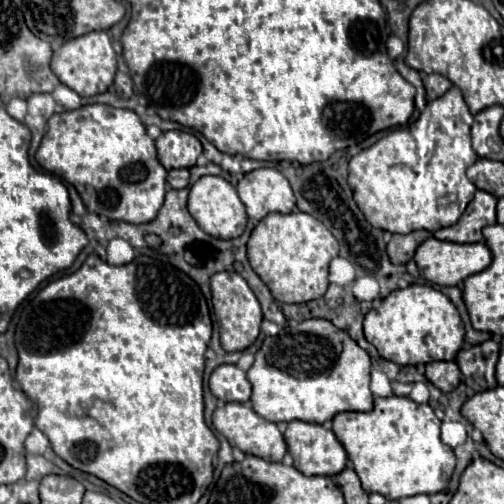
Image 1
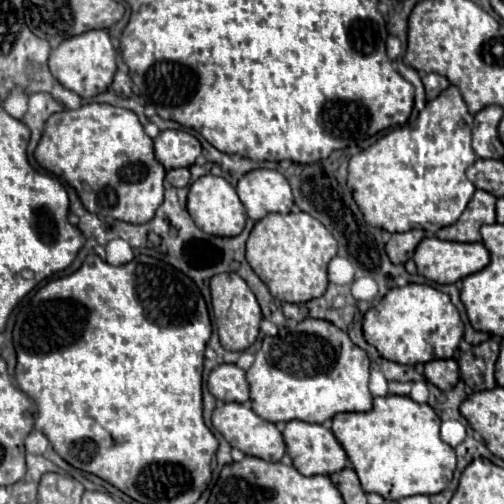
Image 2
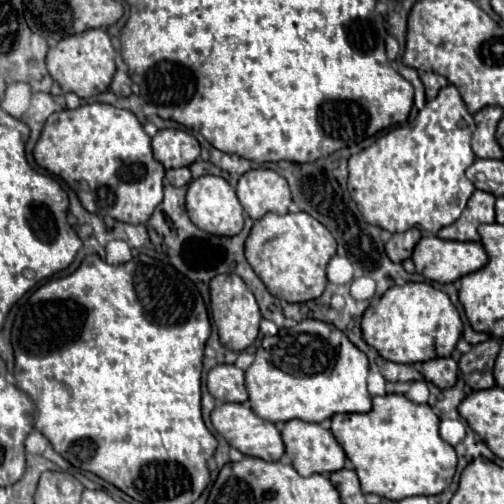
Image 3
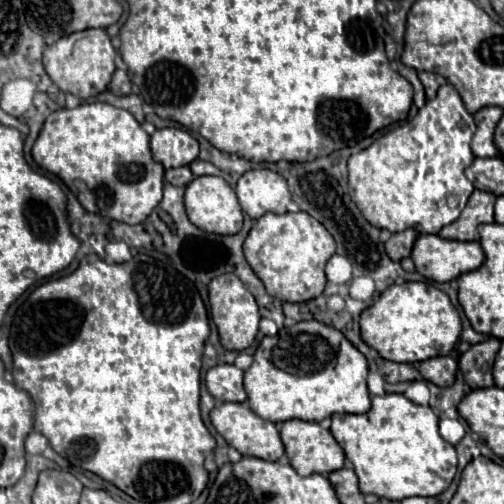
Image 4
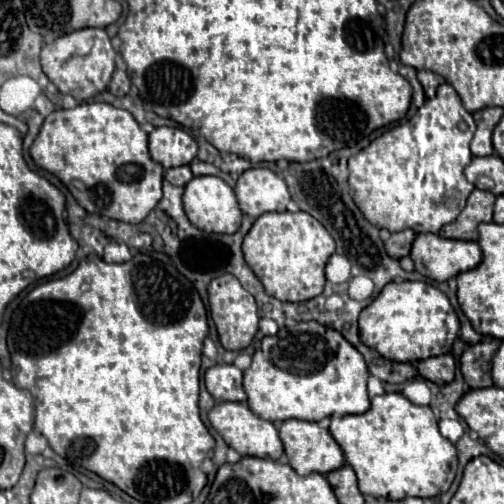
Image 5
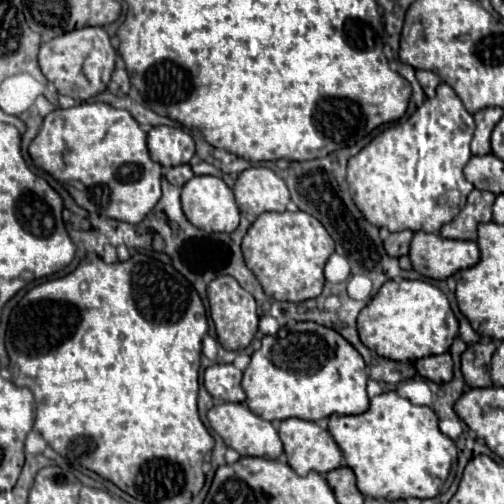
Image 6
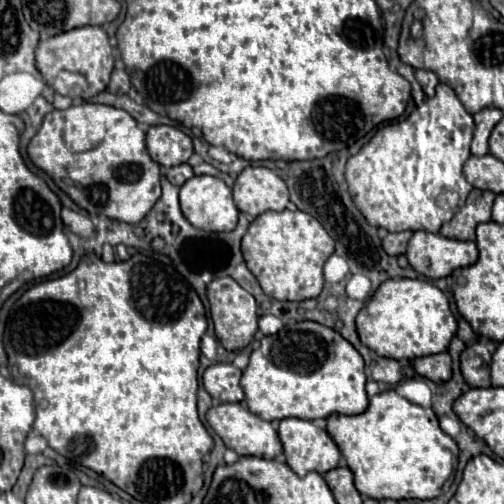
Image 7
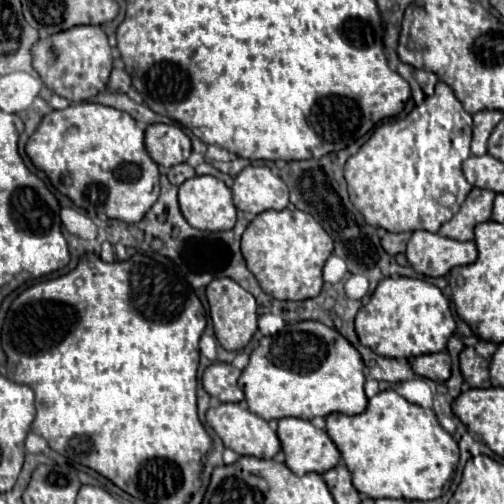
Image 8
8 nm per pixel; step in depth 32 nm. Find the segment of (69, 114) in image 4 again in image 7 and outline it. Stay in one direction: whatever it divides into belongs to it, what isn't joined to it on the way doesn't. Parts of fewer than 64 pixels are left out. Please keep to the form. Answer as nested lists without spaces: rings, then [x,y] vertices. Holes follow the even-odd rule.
[[[82,102],[66,110],[52,110],[30,140],[28,156],[34,166],[44,170],[62,192],[92,216],[104,214],[120,222],[138,224],[160,198],[160,166],[148,156],[144,132],[128,112],[112,106]]]

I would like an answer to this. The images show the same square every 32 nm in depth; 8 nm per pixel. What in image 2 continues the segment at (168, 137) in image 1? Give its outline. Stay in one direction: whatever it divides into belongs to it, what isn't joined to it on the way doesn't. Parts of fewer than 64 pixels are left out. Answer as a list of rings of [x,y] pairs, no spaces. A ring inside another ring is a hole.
[[[162,130],[154,138],[154,156],[166,170],[192,166],[200,152],[200,142],[184,130]]]

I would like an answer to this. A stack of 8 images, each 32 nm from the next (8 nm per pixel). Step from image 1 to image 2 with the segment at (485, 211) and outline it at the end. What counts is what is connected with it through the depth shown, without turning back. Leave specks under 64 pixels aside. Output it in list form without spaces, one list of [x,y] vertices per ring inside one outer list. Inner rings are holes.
[[[476,190],[472,200],[468,202],[466,210],[452,226],[446,226],[436,232],[440,240],[454,240],[454,242],[480,242],[480,226],[496,222],[496,198],[490,192]]]

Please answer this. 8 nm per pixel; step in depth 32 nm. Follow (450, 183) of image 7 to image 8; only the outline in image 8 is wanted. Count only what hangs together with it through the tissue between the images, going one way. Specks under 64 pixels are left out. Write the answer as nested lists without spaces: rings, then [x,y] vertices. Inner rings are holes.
[[[438,82],[436,92],[428,96],[416,110],[404,118],[384,120],[368,138],[368,142],[346,160],[344,176],[352,204],[370,226],[384,228],[388,232],[438,232],[438,228],[460,210],[468,192],[472,190],[462,174],[462,162],[470,156],[470,140],[472,116],[462,108],[450,86]]]

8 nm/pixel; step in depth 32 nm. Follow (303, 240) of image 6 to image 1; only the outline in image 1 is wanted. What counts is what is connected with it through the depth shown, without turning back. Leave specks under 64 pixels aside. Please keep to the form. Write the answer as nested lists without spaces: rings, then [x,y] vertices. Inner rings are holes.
[[[272,212],[256,224],[248,240],[248,262],[252,270],[278,302],[288,304],[310,302],[326,294],[328,264],[334,256],[338,256],[336,238],[320,220],[306,212]]]

